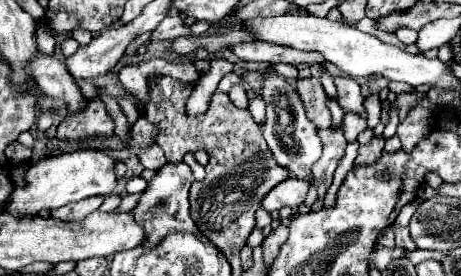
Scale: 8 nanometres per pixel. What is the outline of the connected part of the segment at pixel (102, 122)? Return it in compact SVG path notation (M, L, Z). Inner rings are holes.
M100 98L90 100L88 108L80 112L78 116L66 116L62 124L58 126L56 138L66 140L66 142L78 142L84 136L112 136L114 130L114 120L106 112L106 106Z

